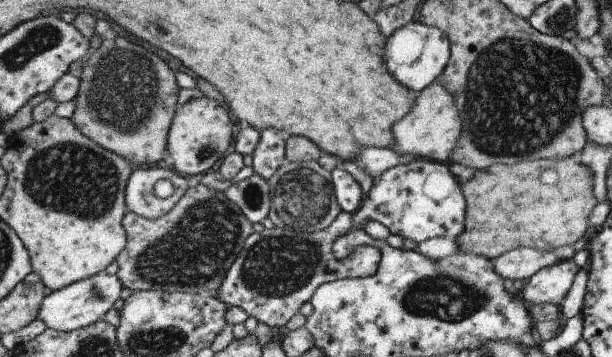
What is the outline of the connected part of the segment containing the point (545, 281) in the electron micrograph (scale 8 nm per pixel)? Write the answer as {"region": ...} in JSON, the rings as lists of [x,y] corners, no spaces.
{"region":[[[572,259],[557,261],[541,267],[524,282],[518,295],[526,305],[560,304],[578,271]]]}

